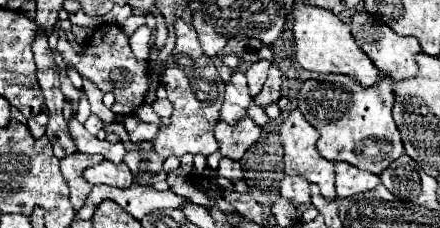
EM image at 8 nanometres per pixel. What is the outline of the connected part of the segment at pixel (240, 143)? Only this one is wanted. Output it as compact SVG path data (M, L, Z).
M245 116L235 126L229 126L225 122L217 122L215 126L215 138L219 144L219 152L225 158L241 160L241 156L259 140L261 128L255 126L255 122Z

